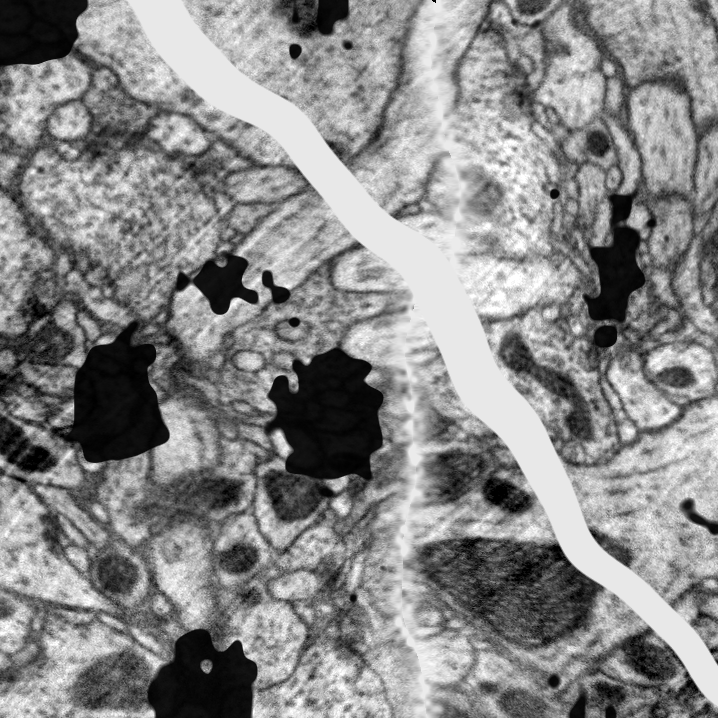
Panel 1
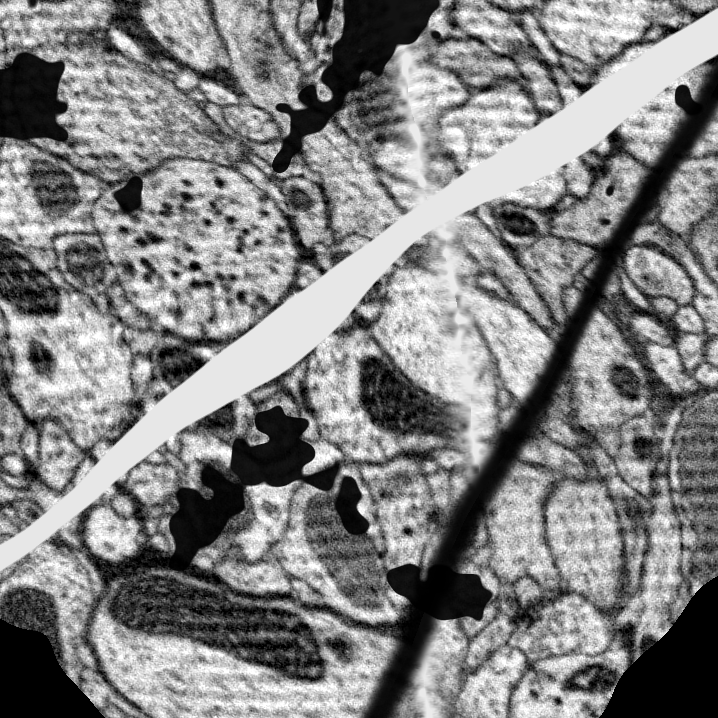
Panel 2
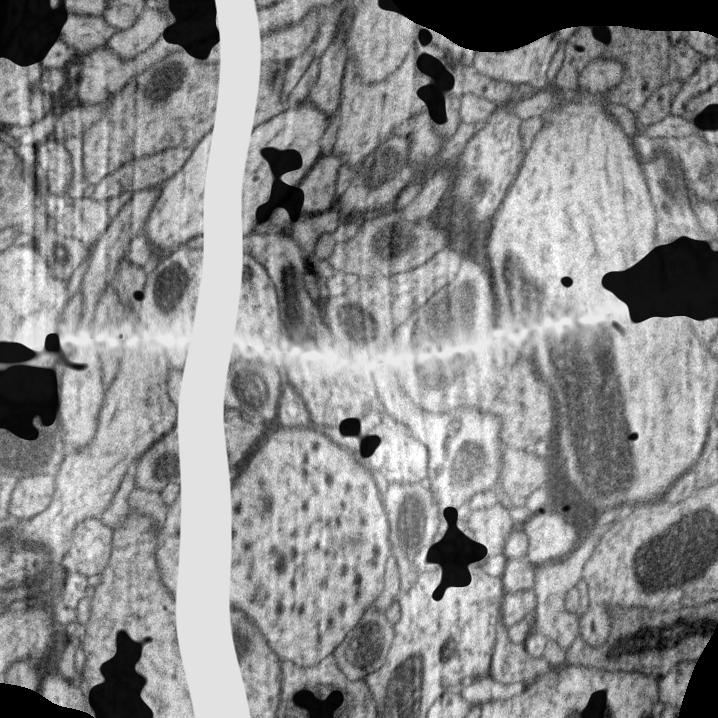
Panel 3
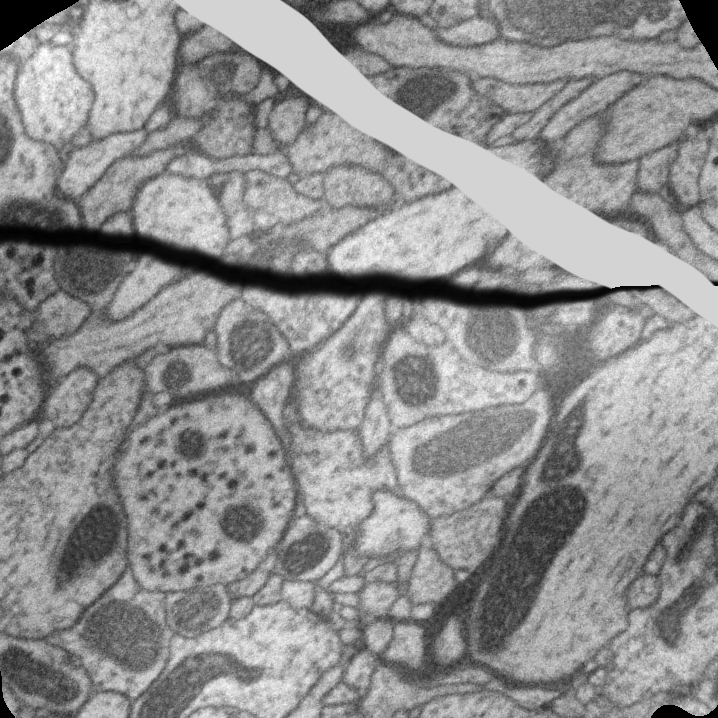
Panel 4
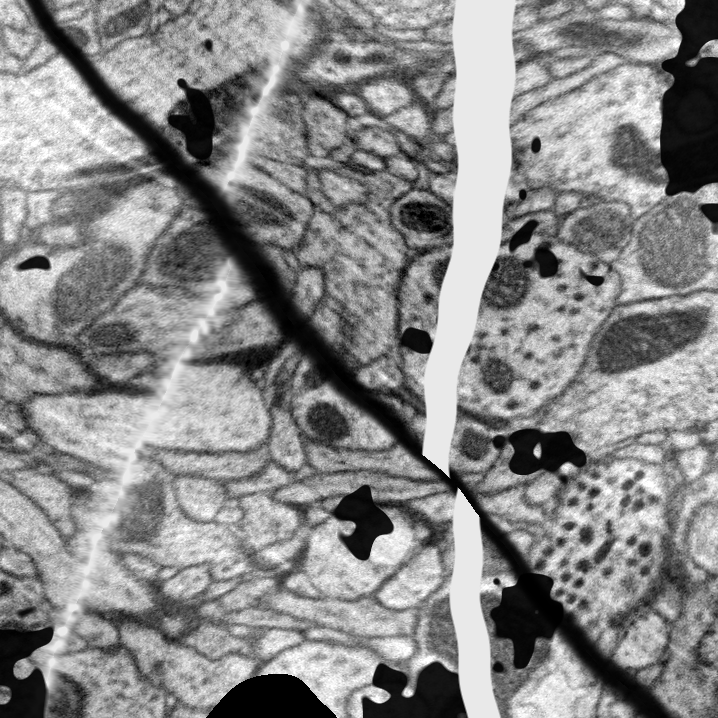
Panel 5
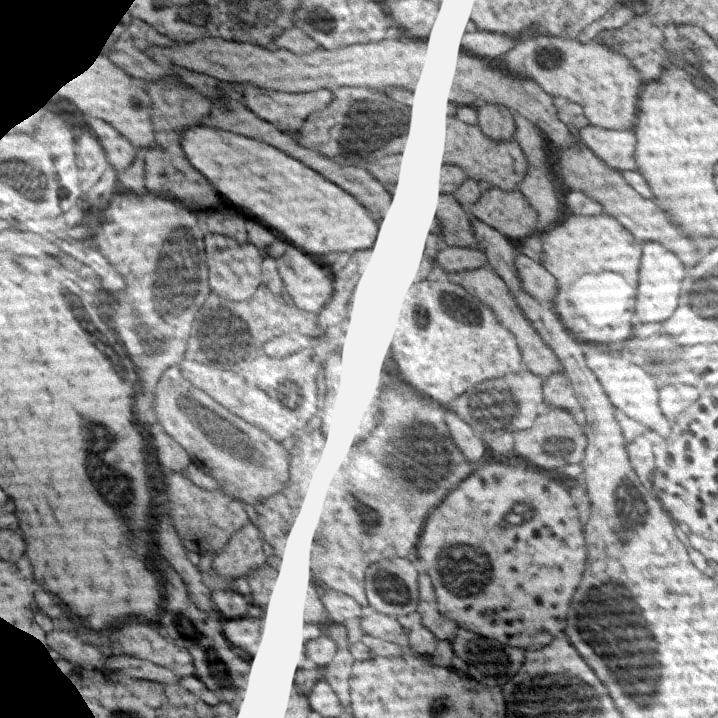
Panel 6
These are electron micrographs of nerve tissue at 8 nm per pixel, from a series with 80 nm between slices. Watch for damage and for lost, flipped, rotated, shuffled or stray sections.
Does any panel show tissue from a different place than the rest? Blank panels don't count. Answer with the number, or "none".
1

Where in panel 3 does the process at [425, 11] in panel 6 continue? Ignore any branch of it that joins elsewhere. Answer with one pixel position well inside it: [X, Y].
[82, 34]

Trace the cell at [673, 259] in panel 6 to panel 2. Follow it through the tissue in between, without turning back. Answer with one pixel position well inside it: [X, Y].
[427, 91]

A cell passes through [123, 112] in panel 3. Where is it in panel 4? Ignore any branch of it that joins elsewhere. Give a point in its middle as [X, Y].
[435, 110]

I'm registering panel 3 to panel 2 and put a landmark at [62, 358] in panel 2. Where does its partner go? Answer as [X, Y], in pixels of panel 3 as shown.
[444, 636]

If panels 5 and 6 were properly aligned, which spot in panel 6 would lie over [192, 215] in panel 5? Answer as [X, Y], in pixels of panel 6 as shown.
[192, 352]

